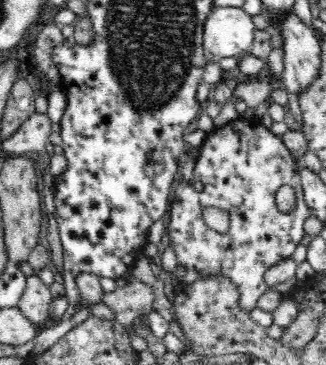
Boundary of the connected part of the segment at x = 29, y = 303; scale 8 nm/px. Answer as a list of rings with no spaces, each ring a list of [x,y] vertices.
[[[35,275],[27,277],[25,291],[16,305],[17,310],[22,316],[33,324],[40,326],[46,321],[50,303],[52,302],[52,293],[49,285],[44,285]]]

